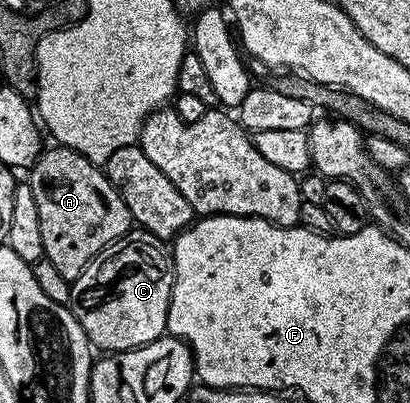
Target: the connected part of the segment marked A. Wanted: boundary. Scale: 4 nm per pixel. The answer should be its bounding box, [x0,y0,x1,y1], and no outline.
[27,145,131,281]

